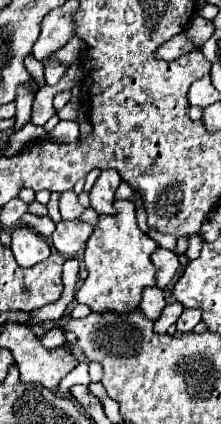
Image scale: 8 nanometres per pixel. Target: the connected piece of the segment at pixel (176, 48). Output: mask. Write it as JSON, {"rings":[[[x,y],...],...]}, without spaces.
{"rings":[[[178,33],[176,37],[172,37],[172,39],[166,41],[164,45],[160,45],[160,47],[154,51],[154,57],[156,57],[156,59],[164,59],[164,61],[172,61],[172,59],[178,59],[180,55],[184,55],[184,53],[194,51],[194,49],[198,49],[198,47],[192,45],[192,43],[184,37],[184,33]]]}

